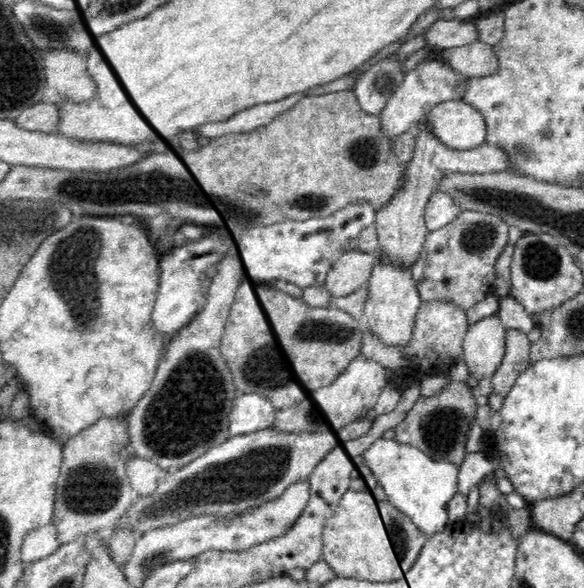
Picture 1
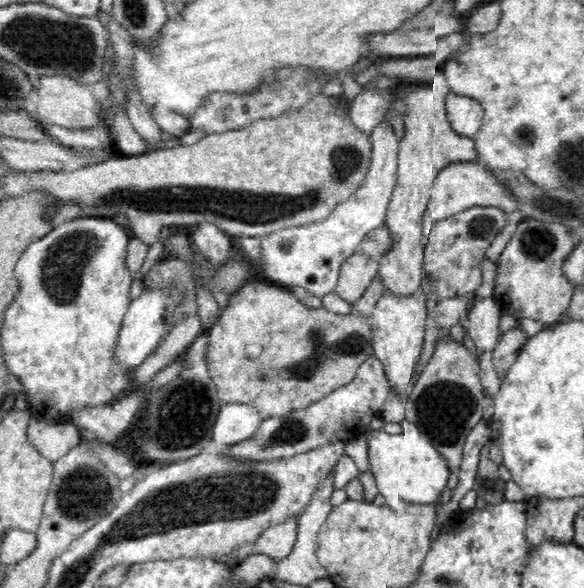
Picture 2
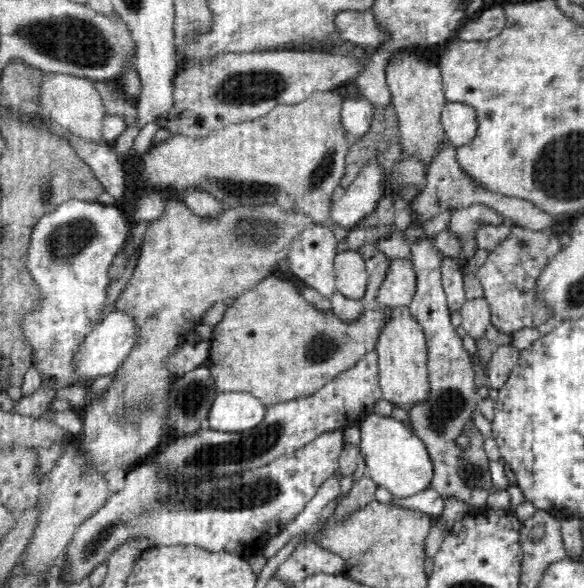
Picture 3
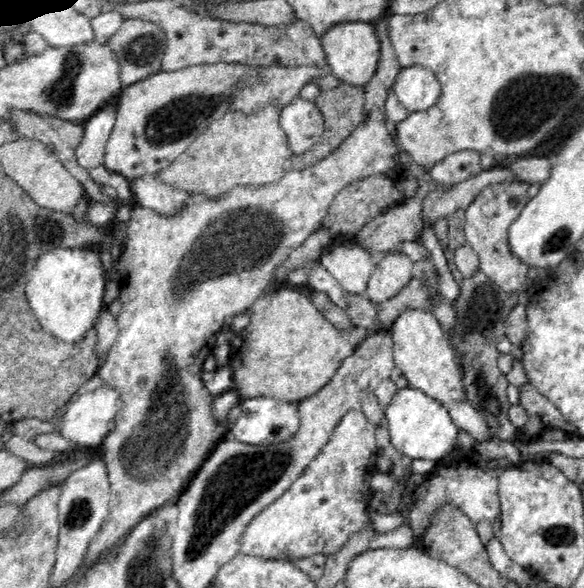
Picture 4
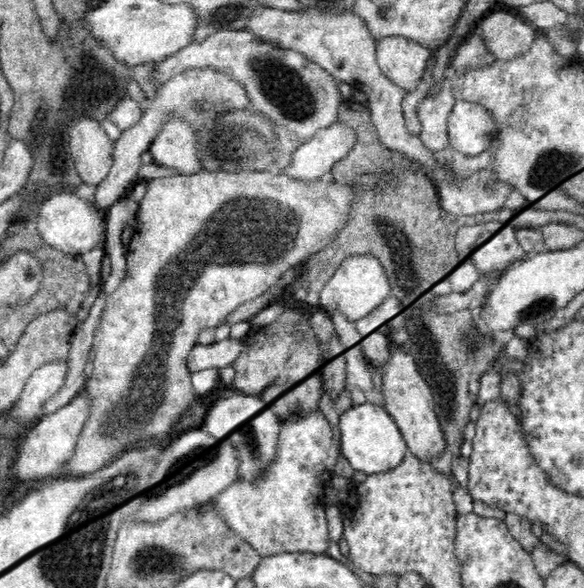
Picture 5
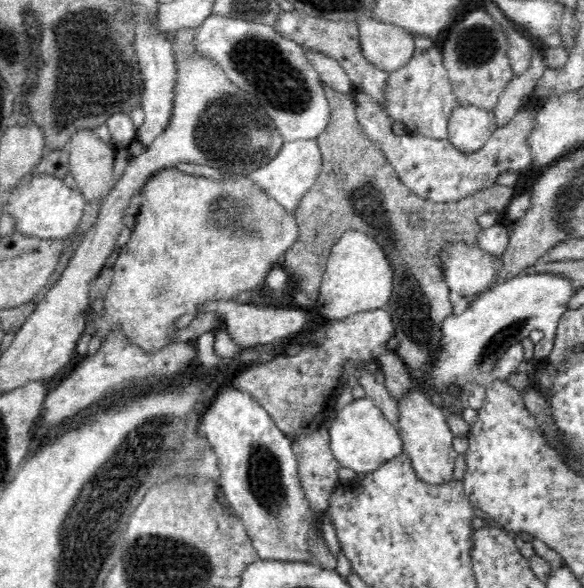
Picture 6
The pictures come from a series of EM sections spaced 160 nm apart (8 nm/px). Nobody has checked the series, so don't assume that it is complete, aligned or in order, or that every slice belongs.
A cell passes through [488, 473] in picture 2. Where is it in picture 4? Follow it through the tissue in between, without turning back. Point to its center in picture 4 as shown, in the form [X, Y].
[481, 311]

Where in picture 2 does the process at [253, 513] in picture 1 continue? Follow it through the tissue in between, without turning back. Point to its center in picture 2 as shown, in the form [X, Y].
[277, 542]

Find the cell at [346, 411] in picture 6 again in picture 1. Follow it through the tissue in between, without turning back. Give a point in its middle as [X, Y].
[419, 486]

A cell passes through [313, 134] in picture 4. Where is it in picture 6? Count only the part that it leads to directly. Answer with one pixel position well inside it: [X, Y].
[287, 178]

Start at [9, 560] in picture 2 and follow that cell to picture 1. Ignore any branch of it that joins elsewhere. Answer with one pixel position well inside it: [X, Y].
[42, 543]

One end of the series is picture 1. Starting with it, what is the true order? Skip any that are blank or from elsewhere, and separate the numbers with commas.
1, 2, 3, 4, 5, 6

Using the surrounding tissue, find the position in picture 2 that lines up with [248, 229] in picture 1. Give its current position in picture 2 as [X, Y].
[254, 233]

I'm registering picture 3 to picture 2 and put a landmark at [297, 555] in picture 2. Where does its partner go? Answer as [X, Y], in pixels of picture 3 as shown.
[298, 547]

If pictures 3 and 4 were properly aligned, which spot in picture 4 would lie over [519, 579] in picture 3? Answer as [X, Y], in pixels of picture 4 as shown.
[579, 519]

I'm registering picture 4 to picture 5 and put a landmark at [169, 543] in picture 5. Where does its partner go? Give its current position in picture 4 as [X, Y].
[235, 569]

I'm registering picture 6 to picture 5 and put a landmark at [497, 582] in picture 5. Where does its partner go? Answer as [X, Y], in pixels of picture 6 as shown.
[499, 585]

